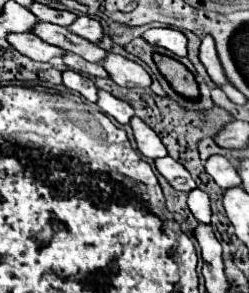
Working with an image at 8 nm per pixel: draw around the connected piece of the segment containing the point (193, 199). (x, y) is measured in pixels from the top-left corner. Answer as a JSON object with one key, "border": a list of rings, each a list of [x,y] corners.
{"border":[[[191,189],[191,193],[187,193],[187,205],[189,205],[191,213],[197,217],[197,221],[211,223],[209,197],[207,197],[205,191],[201,191],[201,189]]]}

